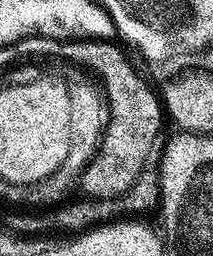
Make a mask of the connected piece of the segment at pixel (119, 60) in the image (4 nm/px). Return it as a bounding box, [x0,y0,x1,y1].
[43,38,165,200]

